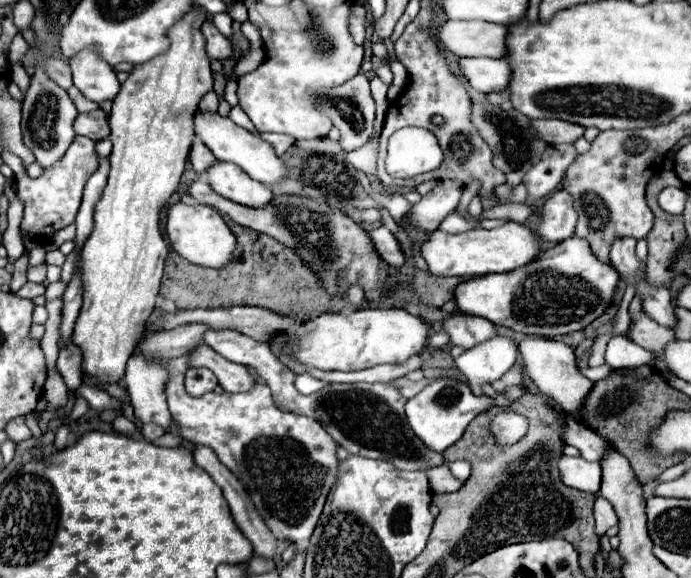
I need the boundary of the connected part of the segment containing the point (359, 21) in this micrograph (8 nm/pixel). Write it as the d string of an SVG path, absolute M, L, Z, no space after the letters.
M354 4L354 8L352 8L352 16L350 16L350 34L352 34L352 38L354 38L356 44L362 44L365 40L365 22L366 10L364 10L364 6Z

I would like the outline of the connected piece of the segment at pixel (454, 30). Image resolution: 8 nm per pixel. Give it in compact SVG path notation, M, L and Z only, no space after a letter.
M446 20L436 30L438 42L456 56L504 56L504 26L480 20Z

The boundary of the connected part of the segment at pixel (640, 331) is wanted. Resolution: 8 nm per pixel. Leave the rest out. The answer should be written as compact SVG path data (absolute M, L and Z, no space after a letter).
M634 298L632 304L629 306L630 318L632 318L632 324L630 324L630 330L628 330L628 340L640 344L640 346L646 346L646 350L650 352L656 352L660 356L660 352L664 350L664 346L674 340L674 334L670 328L666 326L660 326L658 322L654 322L652 318L648 318L642 310L642 302L640 298Z

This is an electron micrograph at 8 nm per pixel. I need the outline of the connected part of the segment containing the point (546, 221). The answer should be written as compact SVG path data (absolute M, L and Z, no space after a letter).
M556 190L544 204L544 214L536 226L536 234L544 242L562 242L574 236L576 230L576 210L572 206L572 196L564 190Z

